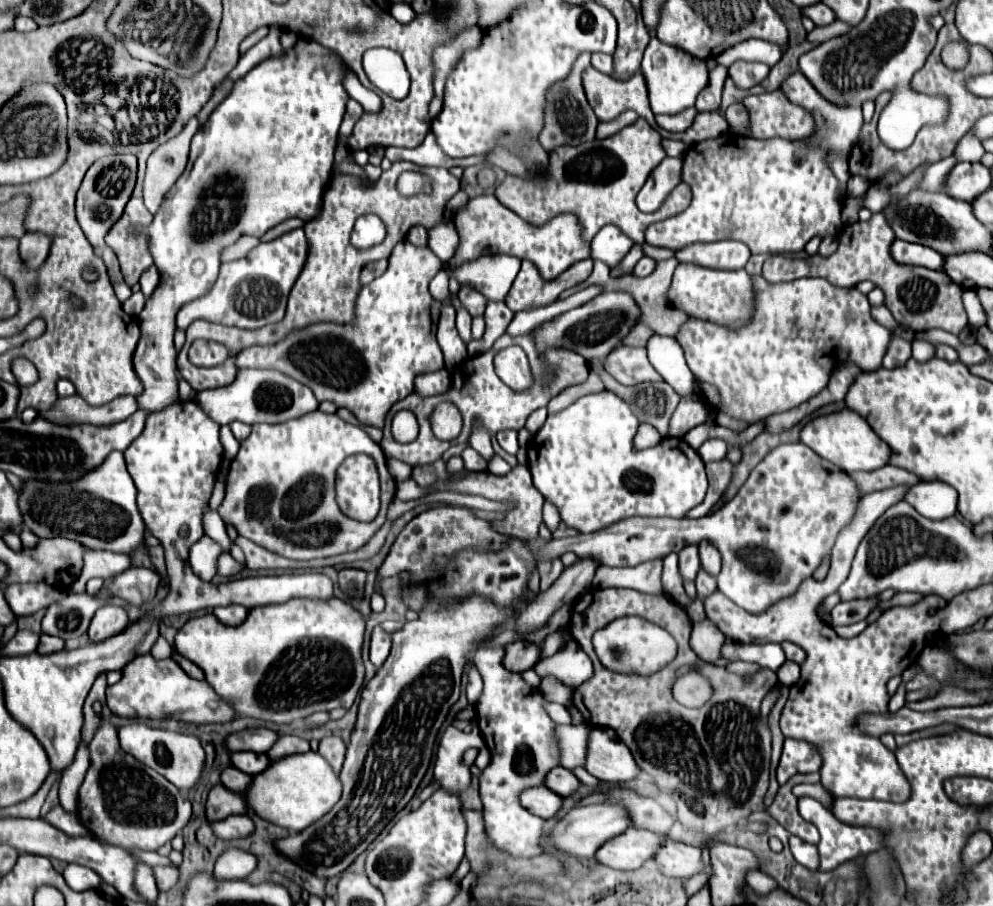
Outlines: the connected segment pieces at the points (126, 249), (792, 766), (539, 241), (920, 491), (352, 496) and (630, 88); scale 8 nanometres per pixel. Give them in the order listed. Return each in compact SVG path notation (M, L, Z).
M134 191L120 221L110 229L110 249L120 261L120 269L128 287L138 283L140 275L154 263L148 253L148 237L144 229L152 223L152 213L144 207L142 191Z
M788 737L784 741L780 765L776 769L778 783L784 785L796 773L818 771L820 765L822 765L822 757L820 757L820 751L816 749L816 745L808 745L808 741L796 741L796 739Z
M492 193L478 195L464 205L460 213L452 219L460 237L460 249L456 249L456 257L448 261L448 265L460 265L460 261L472 261L482 257L484 253L508 253L518 259L532 261L542 279L556 279L570 265L590 257L590 243L582 237L580 219L574 213L562 213L552 217L544 225L532 225L518 217L514 211L504 207Z
M920 481L912 485L904 495L904 501L908 501L918 513L922 513L928 519L946 519L954 515L956 499L958 493L942 481Z
M352 455L336 471L336 503L346 517L372 521L380 509L380 483L372 457Z
M592 65L584 71L584 93L600 121L610 121L618 117L626 109L634 109L640 117L644 117L650 125L654 125L654 113L648 103L646 83L642 73L630 79L614 79L612 75L604 75L596 71Z

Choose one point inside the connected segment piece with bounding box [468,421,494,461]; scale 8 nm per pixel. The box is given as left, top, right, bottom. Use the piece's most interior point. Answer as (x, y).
(479, 439)

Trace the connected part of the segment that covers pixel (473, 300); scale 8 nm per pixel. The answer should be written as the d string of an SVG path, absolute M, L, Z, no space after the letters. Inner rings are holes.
M466 285L460 287L458 297L468 297L468 313L470 313L472 317L482 315L484 309L486 309L486 303L488 303L488 299L486 299L480 291L476 291L476 289L472 289L472 287L466 287Z

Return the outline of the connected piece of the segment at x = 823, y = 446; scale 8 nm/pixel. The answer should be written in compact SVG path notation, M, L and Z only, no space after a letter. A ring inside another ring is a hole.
M840 409L836 413L812 417L802 429L800 429L800 441L814 449L822 459L832 461L838 469L844 469L846 473L852 471L874 471L888 463L890 459L890 447L880 441L880 437L870 429L870 425L850 409Z

